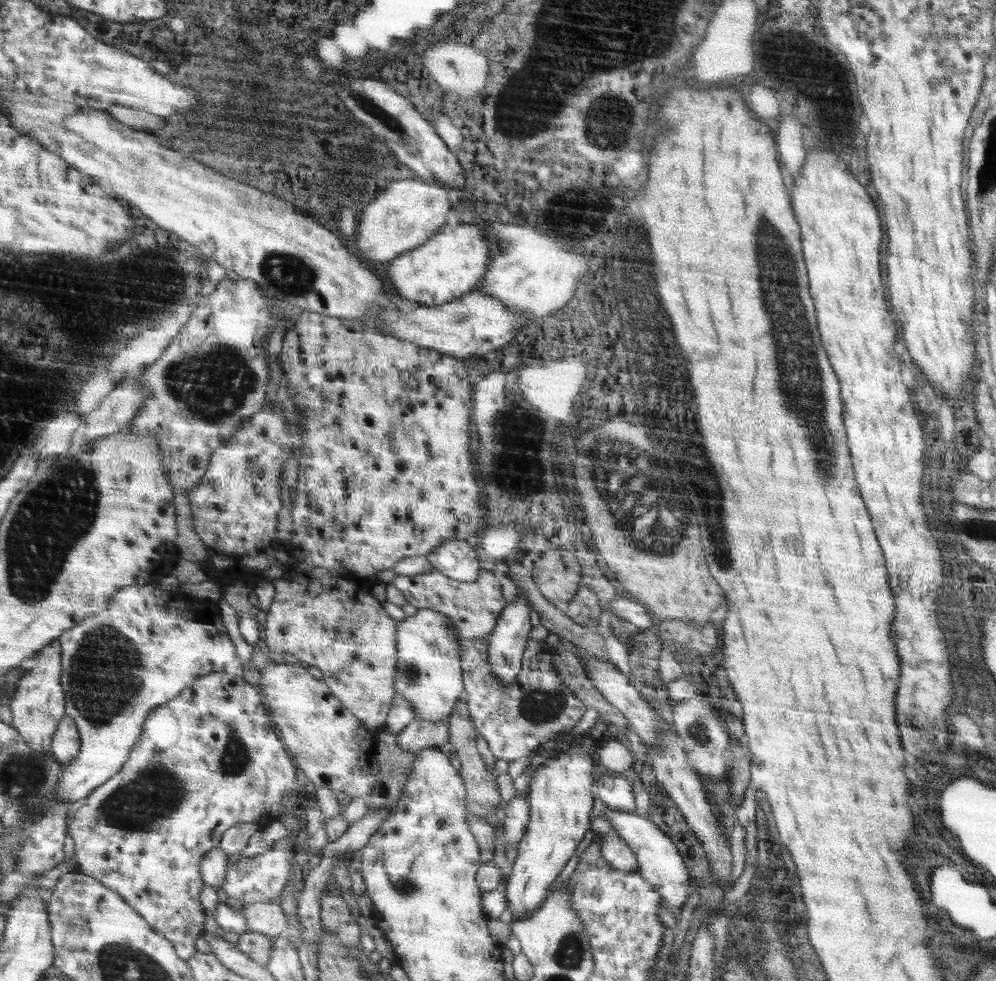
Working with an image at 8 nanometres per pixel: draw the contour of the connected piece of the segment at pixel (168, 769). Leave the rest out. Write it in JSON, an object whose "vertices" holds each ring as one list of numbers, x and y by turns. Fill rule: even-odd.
{"vertices":[[217,672,198,679,192,687,187,688,178,698,171,700,168,704,158,707,145,724,145,731,141,741,133,748,130,760,125,767,113,779,97,788,87,798,87,803,80,807,69,822,69,834,76,843,75,853,81,864,81,871,88,874,96,881,102,882,108,888,113,889,122,895,134,909,141,913,141,916,150,922,158,932,174,941,180,956,189,961,199,951,198,942,202,938,206,928,206,916,209,913,204,910,200,901,200,894,204,890,206,881,202,879,202,862,214,848,221,846,226,832,242,823,258,823,261,826,270,824,284,814,286,810,292,810,296,806,296,794,298,784,296,782,296,768,292,766,291,754,280,742,272,716,268,716,260,694,254,690,246,680,228,672]]}

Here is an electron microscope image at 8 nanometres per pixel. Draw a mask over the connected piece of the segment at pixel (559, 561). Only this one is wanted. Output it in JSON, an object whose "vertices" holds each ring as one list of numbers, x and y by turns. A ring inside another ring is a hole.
{"vertices":[[547,549,534,559,531,575,546,600,565,608,582,585,582,564,572,550]]}

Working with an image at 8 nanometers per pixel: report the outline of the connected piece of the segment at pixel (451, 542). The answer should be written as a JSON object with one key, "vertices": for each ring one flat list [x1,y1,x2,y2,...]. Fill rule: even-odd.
{"vertices":[[448,539,425,557,434,569,460,582,474,582,482,570,468,540]]}

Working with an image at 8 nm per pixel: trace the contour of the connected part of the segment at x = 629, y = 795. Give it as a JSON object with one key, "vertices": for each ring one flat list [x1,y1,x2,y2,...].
{"vertices":[[604,770,596,783,598,798,612,809,620,811,635,810,636,801,631,784,620,773]]}

